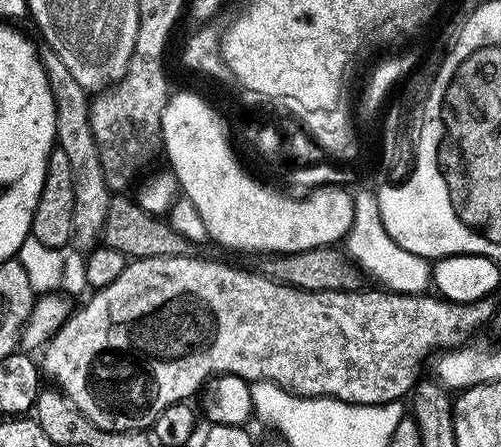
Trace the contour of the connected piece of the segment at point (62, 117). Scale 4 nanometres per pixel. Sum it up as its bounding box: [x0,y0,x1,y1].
[41,48,113,255]

